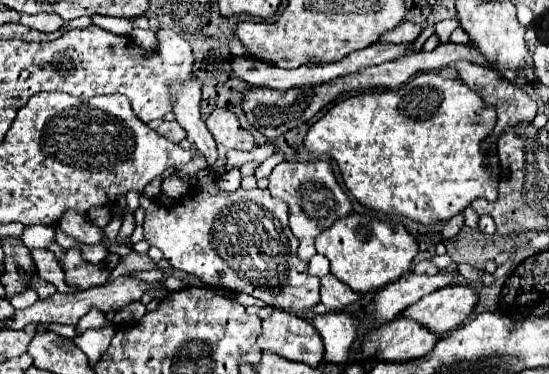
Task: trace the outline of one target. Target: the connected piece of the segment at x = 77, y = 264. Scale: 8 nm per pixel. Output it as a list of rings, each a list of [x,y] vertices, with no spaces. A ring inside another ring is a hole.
[[[68,249],[66,257],[62,257],[60,263],[66,273],[68,285],[76,285],[80,289],[90,289],[94,285],[102,285],[108,281],[108,273],[102,271],[100,265],[92,265],[88,261],[84,261],[78,249]]]

